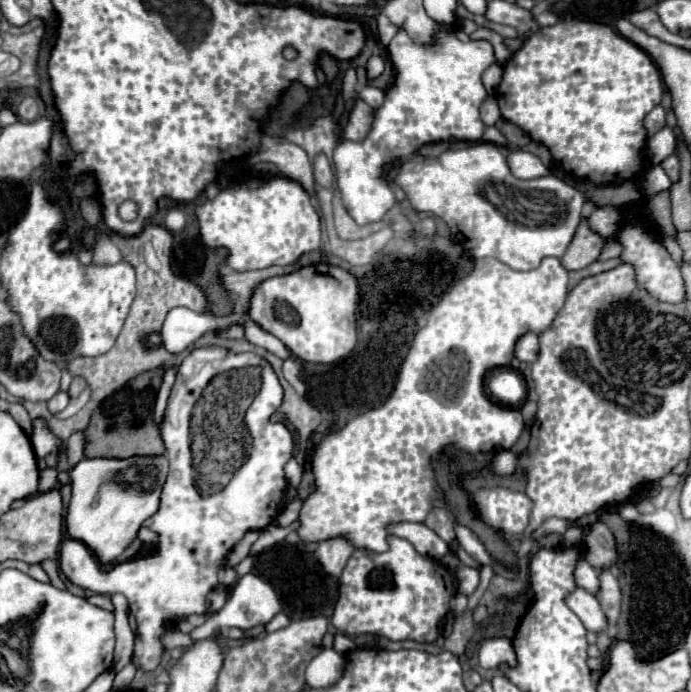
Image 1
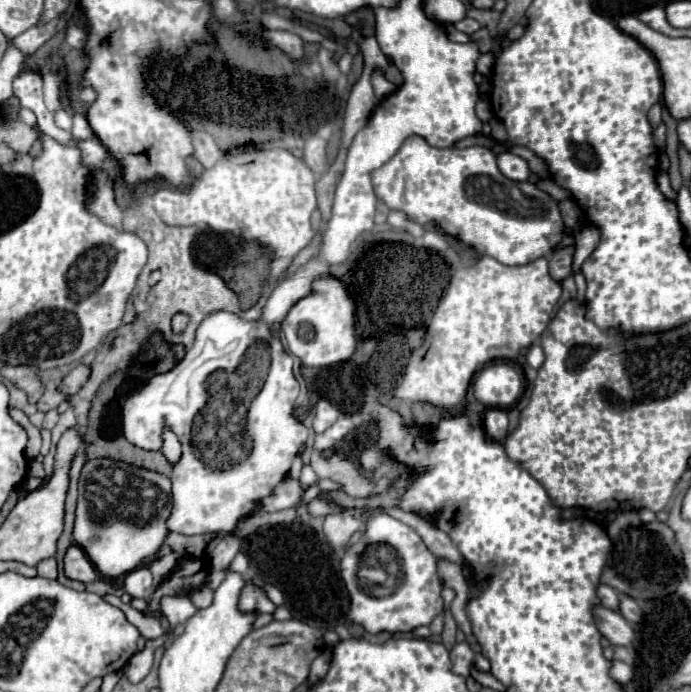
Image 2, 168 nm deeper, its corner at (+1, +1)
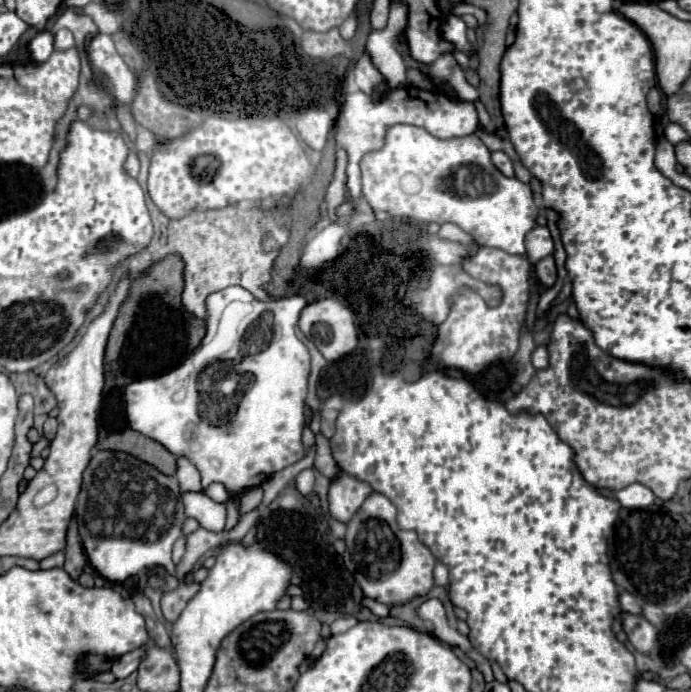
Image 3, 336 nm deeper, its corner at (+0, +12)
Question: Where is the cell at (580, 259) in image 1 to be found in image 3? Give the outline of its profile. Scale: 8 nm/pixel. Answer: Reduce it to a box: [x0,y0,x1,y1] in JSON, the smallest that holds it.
[535,256,557,288]

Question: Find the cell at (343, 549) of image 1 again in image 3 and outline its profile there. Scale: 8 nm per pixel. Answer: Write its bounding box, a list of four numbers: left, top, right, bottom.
[329,470,371,522]

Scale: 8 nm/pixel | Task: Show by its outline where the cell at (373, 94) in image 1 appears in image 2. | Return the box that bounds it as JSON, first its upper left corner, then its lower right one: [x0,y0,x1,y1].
[372,73,396,99]

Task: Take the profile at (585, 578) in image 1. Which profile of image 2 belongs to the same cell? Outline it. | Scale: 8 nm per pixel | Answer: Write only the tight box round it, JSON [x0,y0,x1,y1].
[596,583,618,609]

